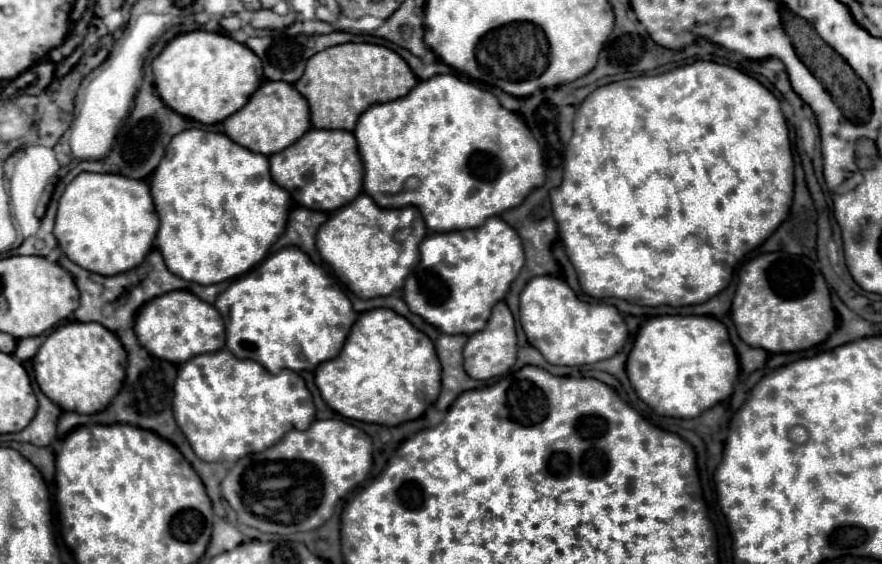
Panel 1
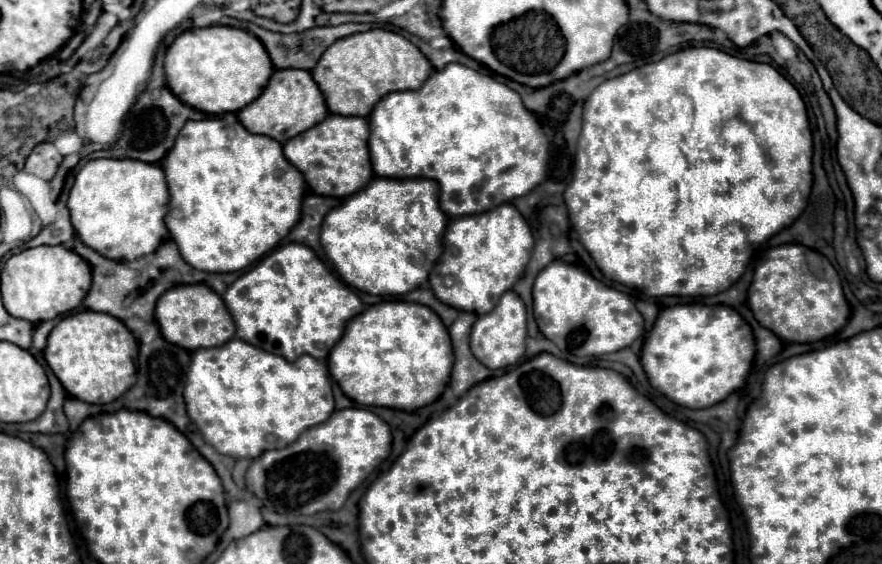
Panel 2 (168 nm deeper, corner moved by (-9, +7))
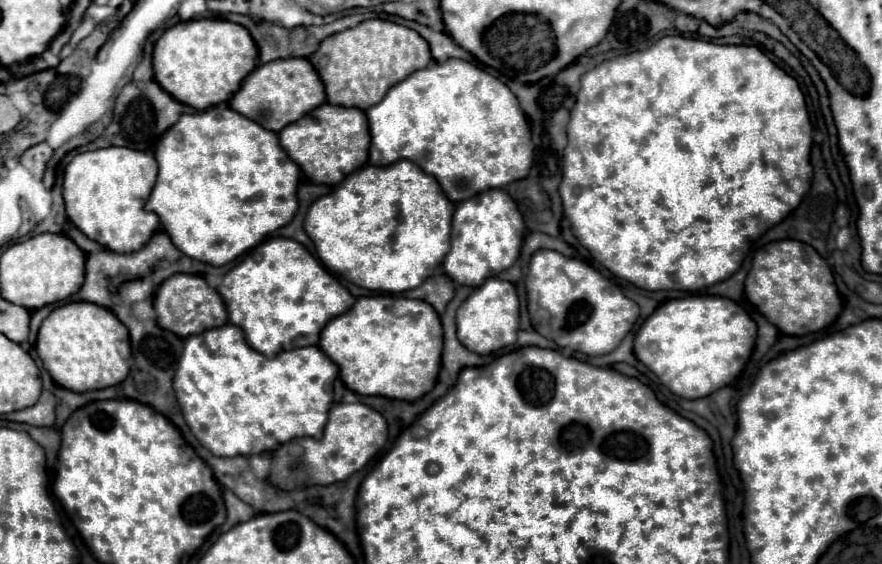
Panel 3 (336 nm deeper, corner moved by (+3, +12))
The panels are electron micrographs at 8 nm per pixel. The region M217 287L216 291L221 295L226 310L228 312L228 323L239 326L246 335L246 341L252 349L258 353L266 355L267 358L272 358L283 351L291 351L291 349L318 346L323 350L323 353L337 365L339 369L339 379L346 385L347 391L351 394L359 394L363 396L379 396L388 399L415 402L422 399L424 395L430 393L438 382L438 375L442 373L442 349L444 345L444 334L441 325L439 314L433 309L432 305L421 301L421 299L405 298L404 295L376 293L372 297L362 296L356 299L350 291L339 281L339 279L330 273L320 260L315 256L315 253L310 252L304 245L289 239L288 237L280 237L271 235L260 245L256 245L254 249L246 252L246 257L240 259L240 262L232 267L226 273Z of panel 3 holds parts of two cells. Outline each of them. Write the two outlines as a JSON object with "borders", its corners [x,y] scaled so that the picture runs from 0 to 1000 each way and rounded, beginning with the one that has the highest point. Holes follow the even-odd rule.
{"borders":[[[[307,417],[295,434],[279,447],[279,456],[272,459],[252,496],[245,516],[256,541],[259,573],[271,578],[279,594],[282,613],[303,635],[330,619],[361,613],[364,587],[373,567],[392,555],[404,535],[400,521],[363,466],[357,449],[332,424],[315,417]]],[[[426,520],[422,527],[410,525],[404,530],[404,535],[396,546],[392,555],[388,555],[387,560],[379,562],[378,567],[373,567],[364,587],[361,615],[366,621],[366,626],[382,647],[384,654],[384,672],[392,683],[393,693],[398,699],[407,699],[412,702],[430,702],[440,707],[471,713],[474,707],[478,707],[481,700],[488,697],[494,679],[497,677],[497,665],[501,661],[501,619],[503,612],[503,592],[500,576],[498,557],[491,548],[490,541],[477,534],[477,530],[459,528],[458,523],[451,521],[435,521]]]]}

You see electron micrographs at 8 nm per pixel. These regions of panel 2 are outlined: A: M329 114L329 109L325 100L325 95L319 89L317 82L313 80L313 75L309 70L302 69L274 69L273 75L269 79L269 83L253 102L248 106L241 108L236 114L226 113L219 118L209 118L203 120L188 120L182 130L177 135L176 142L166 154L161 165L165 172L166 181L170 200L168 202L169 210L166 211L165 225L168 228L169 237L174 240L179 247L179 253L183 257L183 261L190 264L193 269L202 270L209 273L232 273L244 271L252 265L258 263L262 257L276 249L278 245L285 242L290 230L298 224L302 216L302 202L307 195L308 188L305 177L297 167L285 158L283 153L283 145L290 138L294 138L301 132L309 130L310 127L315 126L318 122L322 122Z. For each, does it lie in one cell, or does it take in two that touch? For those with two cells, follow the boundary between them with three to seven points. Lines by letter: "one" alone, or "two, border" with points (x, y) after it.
A: two, border (235, 114), (238, 121), (246, 129), (253, 133), (268, 135), (282, 145)

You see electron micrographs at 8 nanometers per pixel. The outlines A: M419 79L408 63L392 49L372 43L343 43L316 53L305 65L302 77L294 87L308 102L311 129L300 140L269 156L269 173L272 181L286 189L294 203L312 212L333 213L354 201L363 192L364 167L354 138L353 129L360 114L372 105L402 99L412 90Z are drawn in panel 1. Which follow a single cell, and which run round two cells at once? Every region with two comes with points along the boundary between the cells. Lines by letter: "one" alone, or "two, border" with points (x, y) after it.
A: two, border (311, 128), (343, 129), (352, 132)

